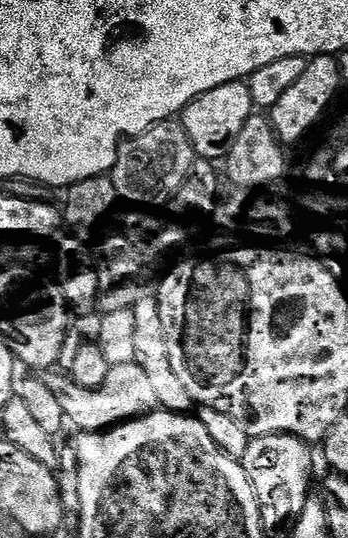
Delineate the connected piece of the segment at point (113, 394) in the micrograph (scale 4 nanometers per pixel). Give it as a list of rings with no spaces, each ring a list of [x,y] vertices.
[[[135,364],[128,365],[112,365],[108,371],[108,379],[104,379],[104,383],[100,383],[100,387],[95,389],[85,389],[80,387],[74,381],[71,381],[69,376],[58,375],[62,377],[47,376],[45,381],[52,389],[52,395],[56,395],[57,401],[60,402],[60,407],[64,407],[64,415],[67,422],[72,426],[75,425],[75,430],[85,431],[87,433],[97,433],[105,431],[115,425],[120,425],[124,421],[132,421],[136,417],[145,417],[158,405],[158,400],[153,391],[149,380],[144,375],[144,371],[140,371],[140,367]]]

